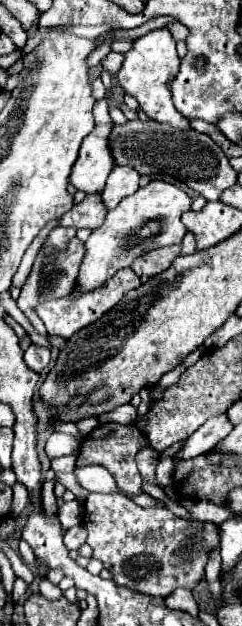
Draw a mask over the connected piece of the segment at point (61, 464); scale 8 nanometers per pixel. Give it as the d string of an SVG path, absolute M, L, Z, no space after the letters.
M77 454L61 456L51 460L51 468L55 472L72 472L76 464Z

